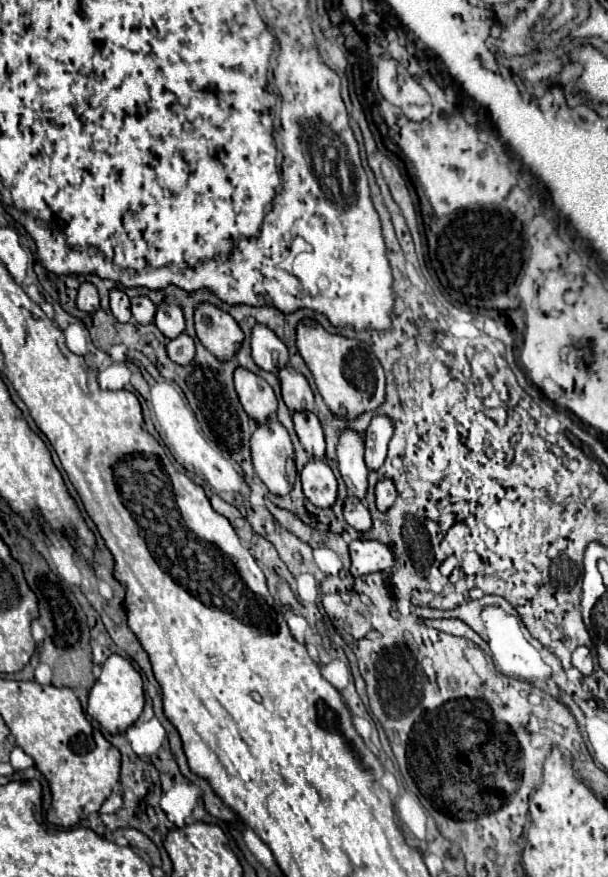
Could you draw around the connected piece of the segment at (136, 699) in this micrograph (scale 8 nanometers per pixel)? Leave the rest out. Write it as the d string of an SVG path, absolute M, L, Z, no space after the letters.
M111 655L103 663L103 673L89 693L87 713L95 721L99 721L99 725L105 727L111 735L115 735L115 733L127 731L127 727L131 727L139 719L139 715L143 713L143 703L145 703L143 679L141 679L139 671L125 657Z

